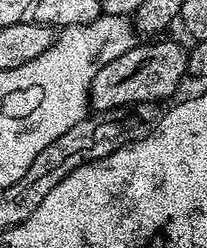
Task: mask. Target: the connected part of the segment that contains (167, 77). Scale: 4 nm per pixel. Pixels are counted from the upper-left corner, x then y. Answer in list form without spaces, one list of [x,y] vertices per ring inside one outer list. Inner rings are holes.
[[[156,38],[153,44],[137,43],[135,48],[126,50],[114,58],[94,78],[90,89],[90,104],[97,113],[111,112],[114,108],[131,108],[134,104],[164,102],[167,96],[176,92],[180,79],[185,79],[189,49],[176,40]]]

